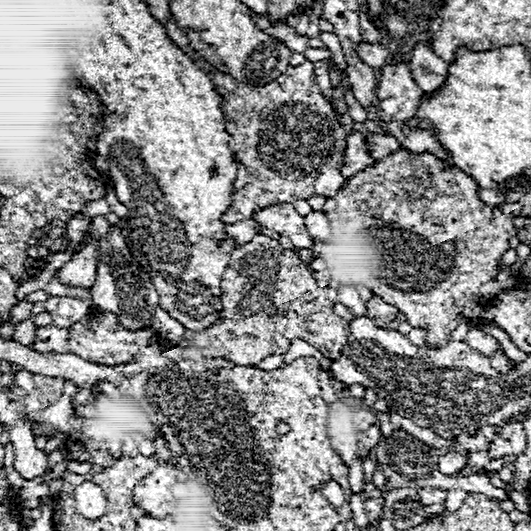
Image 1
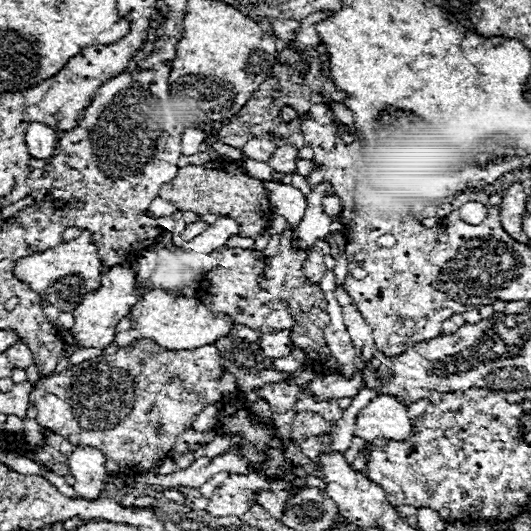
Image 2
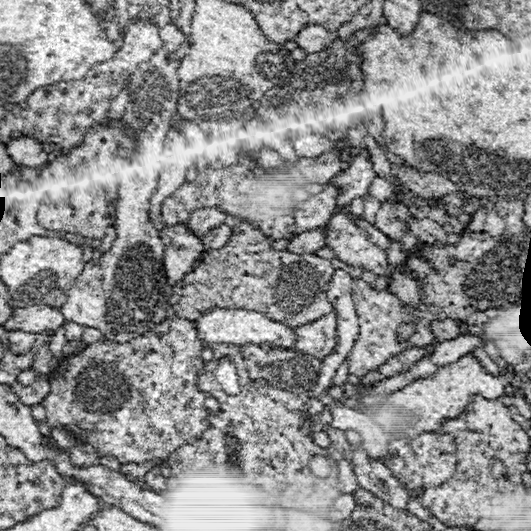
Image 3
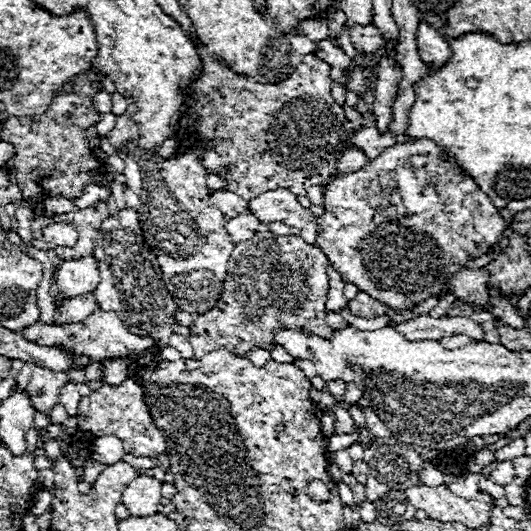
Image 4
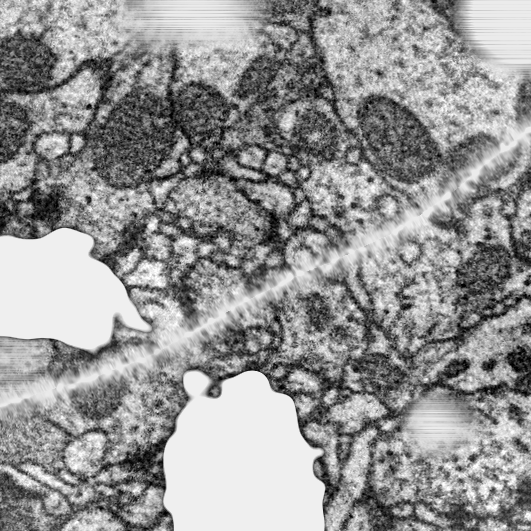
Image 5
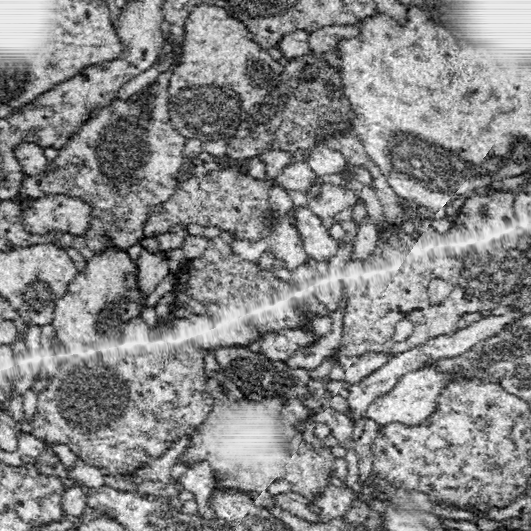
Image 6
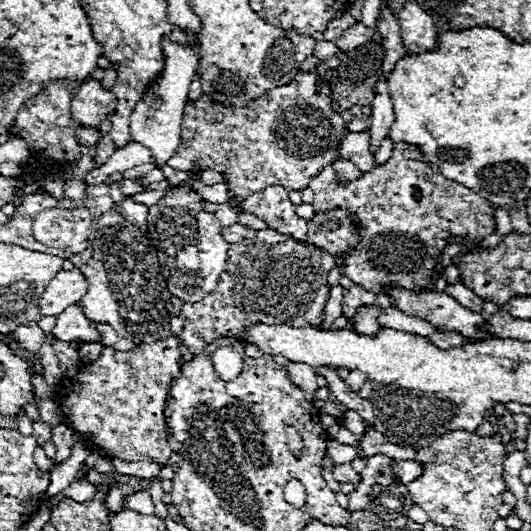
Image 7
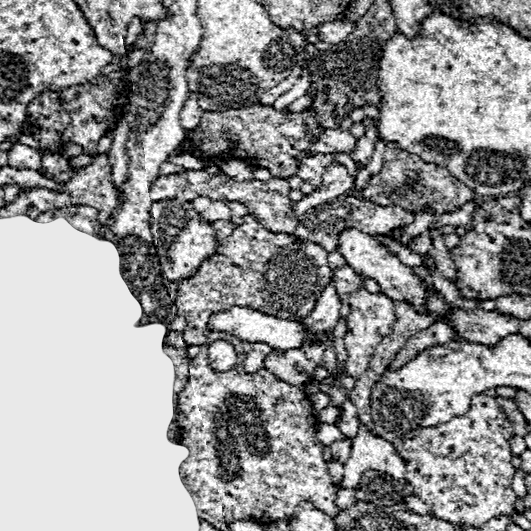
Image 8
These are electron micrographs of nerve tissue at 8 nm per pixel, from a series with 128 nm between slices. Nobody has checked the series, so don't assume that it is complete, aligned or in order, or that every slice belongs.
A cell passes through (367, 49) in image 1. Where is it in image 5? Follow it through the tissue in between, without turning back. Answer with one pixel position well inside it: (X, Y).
(285, 36)

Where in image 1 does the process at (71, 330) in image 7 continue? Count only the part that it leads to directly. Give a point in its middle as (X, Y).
(67, 312)

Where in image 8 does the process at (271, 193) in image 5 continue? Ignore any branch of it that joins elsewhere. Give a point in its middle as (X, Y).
(366, 253)

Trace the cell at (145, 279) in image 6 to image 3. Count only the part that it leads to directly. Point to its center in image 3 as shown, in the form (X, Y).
(183, 252)

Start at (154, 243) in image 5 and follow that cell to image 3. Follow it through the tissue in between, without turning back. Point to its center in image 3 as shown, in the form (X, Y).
(203, 220)

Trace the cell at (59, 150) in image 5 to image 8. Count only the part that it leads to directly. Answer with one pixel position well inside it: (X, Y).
(20, 157)

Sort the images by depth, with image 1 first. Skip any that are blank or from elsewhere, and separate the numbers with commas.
1, 4, 7, 8, 3, 6, 2, 5

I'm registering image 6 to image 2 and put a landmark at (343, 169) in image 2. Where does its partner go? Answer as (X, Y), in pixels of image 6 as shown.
(342, 183)

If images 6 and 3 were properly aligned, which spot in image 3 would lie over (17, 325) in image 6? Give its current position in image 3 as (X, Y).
(34, 315)

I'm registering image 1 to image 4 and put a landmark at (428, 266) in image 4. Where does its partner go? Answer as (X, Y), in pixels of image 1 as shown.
(437, 261)

